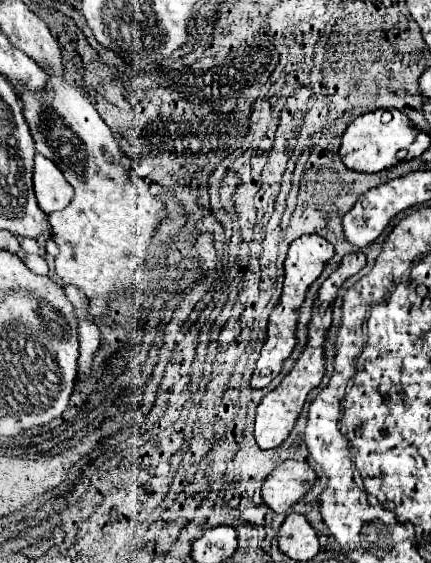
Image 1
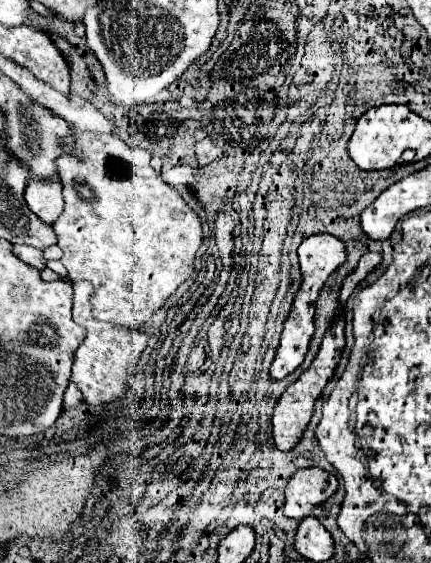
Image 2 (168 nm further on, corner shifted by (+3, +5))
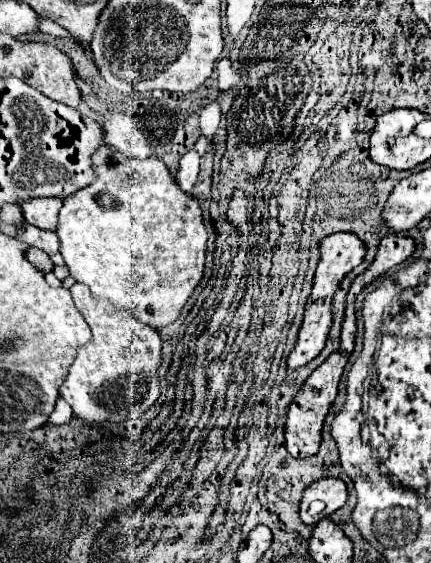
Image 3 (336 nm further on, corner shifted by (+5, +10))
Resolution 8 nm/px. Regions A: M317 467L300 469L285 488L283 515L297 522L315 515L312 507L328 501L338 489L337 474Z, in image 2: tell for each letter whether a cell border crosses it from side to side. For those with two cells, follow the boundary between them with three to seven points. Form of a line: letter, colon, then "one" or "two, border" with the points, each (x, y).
A: one

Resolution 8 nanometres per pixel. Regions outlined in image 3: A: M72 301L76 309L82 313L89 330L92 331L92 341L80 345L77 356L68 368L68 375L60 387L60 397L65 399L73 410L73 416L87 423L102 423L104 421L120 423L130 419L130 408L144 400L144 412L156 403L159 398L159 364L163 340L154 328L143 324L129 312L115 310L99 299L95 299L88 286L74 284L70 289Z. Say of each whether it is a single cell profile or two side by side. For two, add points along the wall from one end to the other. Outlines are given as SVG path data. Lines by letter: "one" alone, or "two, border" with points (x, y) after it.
A: one

